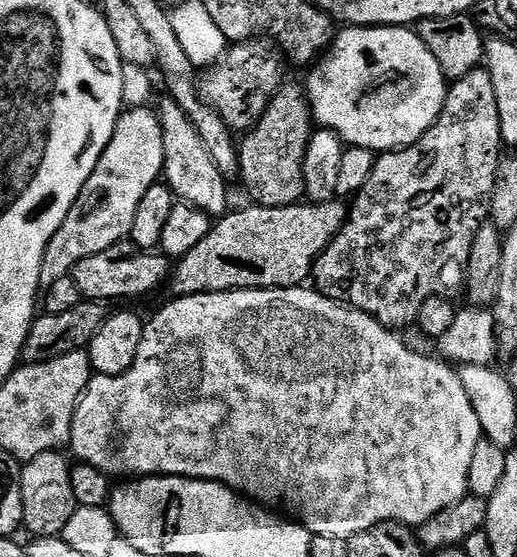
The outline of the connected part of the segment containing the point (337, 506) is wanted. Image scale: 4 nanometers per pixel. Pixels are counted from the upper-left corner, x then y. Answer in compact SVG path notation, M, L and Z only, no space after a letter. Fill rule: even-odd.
M304 285L292 286L286 290L228 290L218 294L192 294L186 298L174 297L172 301L167 303L153 319L148 319L145 322L143 340L139 340L139 356L135 356L135 364L131 364L131 368L127 368L127 372L123 372L119 376L103 376L102 374L94 373L93 377L89 379L87 388L75 408L75 416L71 420L71 432L67 443L68 449L73 449L74 455L72 454L72 457L77 462L91 464L110 476L129 473L125 475L161 475L219 482L222 486L228 486L230 490L235 490L238 494L274 512L284 512L292 521L300 522L314 536L335 536L343 539L355 536L355 532L372 530L375 524L386 522L387 520L399 520L416 528L422 522L431 520L431 516L443 512L443 508L451 508L451 504L463 500L469 494L467 472L471 469L471 460L475 453L475 447L480 444L483 435L479 424L479 416L475 416L475 408L471 404L471 396L467 396L465 381L462 375L456 374L458 371L450 363L437 356L428 358L425 354L416 354L403 339L397 338L401 336L390 330L388 326L379 324L370 314L365 314L362 310L354 310L351 306L342 306L341 303L323 296L316 288L306 288Z

